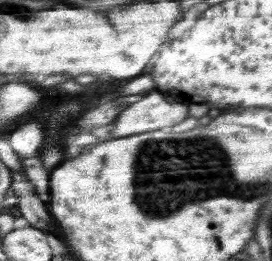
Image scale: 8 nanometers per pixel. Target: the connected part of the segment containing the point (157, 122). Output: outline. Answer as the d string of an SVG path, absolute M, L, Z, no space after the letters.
M155 90L122 110L117 120L101 132L102 138L123 138L166 127L174 128L173 124L179 124L189 118L187 105L171 102L159 92Z

